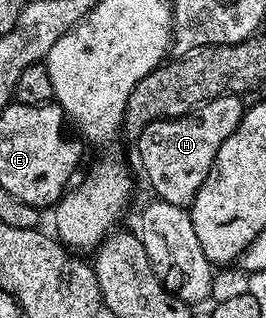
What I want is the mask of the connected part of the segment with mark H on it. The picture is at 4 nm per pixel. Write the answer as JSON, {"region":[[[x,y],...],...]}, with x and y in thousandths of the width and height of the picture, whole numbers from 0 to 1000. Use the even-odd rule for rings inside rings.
{"region":[[[831,299],[752,324],[703,362],[571,381],[511,428],[534,538],[590,623],[711,654],[752,582],[767,582],[767,557],[782,557],[797,531],[797,506],[812,506],[812,481],[827,481],[827,456],[842,456],[887,393],[902,393],[917,346],[910,318],[891,299]]]}

